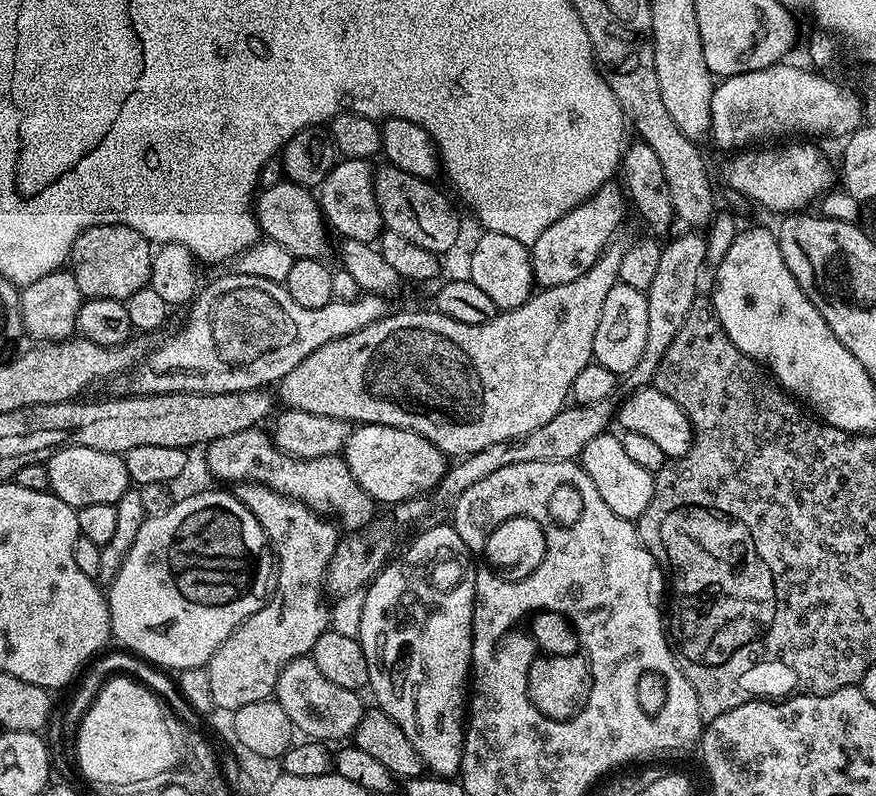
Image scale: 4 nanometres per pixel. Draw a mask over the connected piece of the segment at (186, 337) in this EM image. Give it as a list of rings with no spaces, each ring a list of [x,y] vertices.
[[[233,271],[231,275],[220,276],[213,284],[205,283],[199,289],[196,299],[187,309],[188,321],[161,348],[154,349],[148,358],[146,356],[143,362],[137,363],[134,371],[127,377],[129,393],[137,396],[167,392],[222,394],[251,388],[267,389],[286,374],[290,374],[290,370],[294,370],[294,366],[298,366],[302,358],[314,354],[318,346],[326,346],[326,342],[337,340],[346,334],[354,334],[378,322],[390,312],[389,301],[373,294],[361,294],[355,300],[334,298],[326,306],[318,306],[318,310],[306,310],[306,306],[298,306],[298,302],[290,298],[283,283],[247,276],[238,271]]]

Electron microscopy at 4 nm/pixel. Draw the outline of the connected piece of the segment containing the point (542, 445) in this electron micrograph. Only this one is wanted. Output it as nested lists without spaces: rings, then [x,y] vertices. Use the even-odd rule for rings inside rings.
[[[611,399],[602,402],[590,402],[589,404],[581,404],[579,406],[566,406],[558,414],[554,414],[554,418],[550,418],[550,422],[546,422],[546,426],[538,426],[538,430],[530,430],[530,434],[522,434],[513,440],[506,442],[494,442],[494,446],[486,446],[486,450],[474,453],[473,456],[466,456],[457,459],[455,463],[448,469],[448,473],[440,479],[440,483],[434,489],[434,497],[440,504],[451,505],[462,494],[466,494],[466,490],[470,490],[470,486],[474,486],[474,482],[482,482],[482,478],[486,478],[489,474],[494,474],[494,470],[502,470],[502,466],[514,466],[518,462],[566,462],[567,460],[576,460],[582,450],[586,450],[586,445],[594,438],[598,438],[598,434],[609,431],[610,425],[614,420],[614,404]]]

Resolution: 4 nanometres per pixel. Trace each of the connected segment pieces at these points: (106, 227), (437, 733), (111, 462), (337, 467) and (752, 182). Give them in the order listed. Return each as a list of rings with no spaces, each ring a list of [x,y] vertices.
[[[99,224],[82,230],[73,242],[70,271],[78,282],[81,297],[126,301],[130,294],[138,294],[138,290],[149,287],[153,255],[152,241],[138,234],[138,230],[130,230],[125,224]]]
[[[451,523],[436,524],[433,528],[418,533],[413,538],[412,545],[400,557],[398,556],[389,559],[384,569],[368,585],[365,594],[365,605],[362,606],[362,622],[358,639],[362,650],[366,654],[370,692],[376,695],[375,703],[378,707],[394,722],[398,722],[398,726],[402,726],[402,734],[406,734],[406,738],[410,738],[414,750],[418,750],[425,769],[441,778],[452,778],[459,773],[462,750],[464,749],[466,693],[470,688],[470,673],[472,670],[472,615],[476,605],[476,573],[478,568],[477,565],[472,565],[473,549],[468,548],[466,542],[462,542],[462,538],[456,533],[456,529]]]
[[[66,446],[55,452],[46,463],[49,489],[74,509],[94,506],[98,502],[117,504],[122,494],[130,491],[124,457],[114,452],[90,450],[90,446]]]
[[[263,427],[242,430],[242,434],[229,434],[227,438],[218,438],[207,445],[206,452],[208,468],[218,479],[229,480],[232,486],[265,484],[292,500],[300,500],[318,513],[331,514],[345,529],[367,528],[373,523],[372,515],[378,511],[372,497],[364,493],[360,483],[352,477],[348,463],[339,455],[323,456],[314,460],[300,460],[296,456],[288,456],[277,448],[275,440]]]
[[[784,142],[781,148],[768,148],[772,146],[764,146],[759,150],[740,150],[732,156],[724,164],[724,184],[727,187],[738,190],[744,194],[753,205],[761,204],[764,208],[769,208],[772,212],[780,212],[779,214],[791,214],[793,212],[802,212],[811,209],[812,203],[831,186],[837,183],[838,176],[832,173],[832,164],[815,148],[812,142]]]

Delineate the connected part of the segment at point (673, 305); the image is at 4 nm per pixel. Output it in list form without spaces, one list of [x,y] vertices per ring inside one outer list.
[[[700,230],[684,231],[688,232],[682,233],[681,236],[670,241],[669,244],[665,243],[660,249],[658,270],[654,273],[654,282],[650,282],[646,293],[648,298],[648,315],[650,317],[646,325],[646,350],[642,350],[642,359],[638,362],[638,366],[634,366],[634,370],[630,370],[623,377],[622,388],[625,388],[625,393],[637,392],[639,388],[649,387],[655,381],[656,371],[666,354],[666,350],[670,348],[670,342],[674,342],[674,338],[678,338],[678,330],[682,330],[682,322],[686,322],[686,314],[690,314],[690,310],[698,302],[696,287],[700,284],[700,271],[705,271],[706,268],[704,259],[706,258],[708,237]]]

